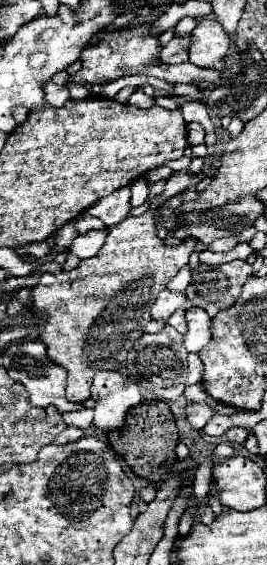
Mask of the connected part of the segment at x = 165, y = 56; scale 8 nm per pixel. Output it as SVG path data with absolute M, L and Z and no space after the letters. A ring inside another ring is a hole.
M173 37L159 53L161 63L183 63L187 61L189 37Z

